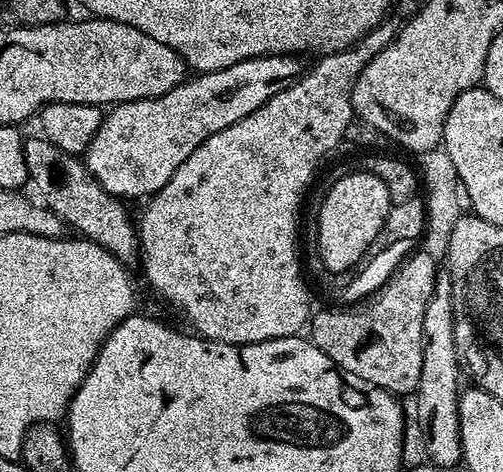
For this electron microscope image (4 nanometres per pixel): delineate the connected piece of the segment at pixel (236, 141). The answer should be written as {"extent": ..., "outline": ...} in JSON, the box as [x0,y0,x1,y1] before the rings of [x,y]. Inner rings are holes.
{"extent":[139,17,398,347],"outline":[[[386,17],[382,19],[379,26],[368,31],[357,43],[344,47],[342,51],[322,54],[318,58],[321,60],[310,71],[308,68],[290,87],[275,93],[271,101],[259,105],[255,113],[207,137],[207,141],[203,141],[203,145],[199,145],[199,149],[195,149],[195,153],[191,153],[191,157],[187,157],[187,161],[183,161],[183,165],[175,169],[171,181],[167,181],[167,185],[163,185],[163,189],[159,189],[157,194],[146,202],[149,204],[146,205],[145,212],[141,215],[141,223],[139,219],[139,263],[145,266],[145,279],[153,286],[155,294],[162,295],[171,306],[178,307],[189,318],[189,323],[193,326],[190,328],[202,339],[210,339],[212,343],[230,343],[232,347],[240,347],[242,343],[258,343],[297,335],[300,327],[302,326],[302,330],[310,322],[309,295],[311,296],[311,291],[303,278],[303,259],[299,254],[299,240],[297,241],[297,214],[301,211],[301,194],[308,189],[309,182],[312,181],[317,166],[324,161],[325,155],[331,154],[340,145],[341,138],[344,137],[345,130],[349,127],[349,122],[354,122],[351,93],[359,73],[363,73],[366,65],[375,57],[379,57],[379,53],[383,53],[387,45],[391,45],[398,30],[398,20]]]}

